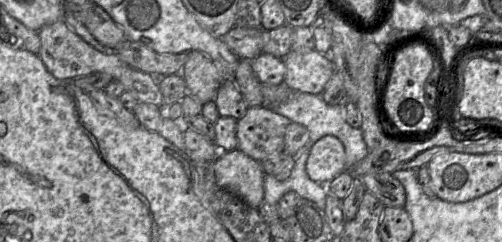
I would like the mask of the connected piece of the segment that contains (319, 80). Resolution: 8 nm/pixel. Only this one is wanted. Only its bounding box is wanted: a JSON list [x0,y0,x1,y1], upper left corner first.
[283,49,334,94]

